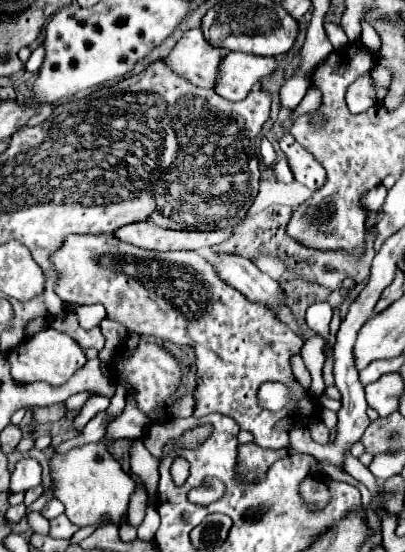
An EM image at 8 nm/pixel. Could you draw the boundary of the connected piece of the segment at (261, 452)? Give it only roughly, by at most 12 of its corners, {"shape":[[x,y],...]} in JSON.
{"shape":[[239,445],[243,481],[255,481],[281,459],[283,453]]}

